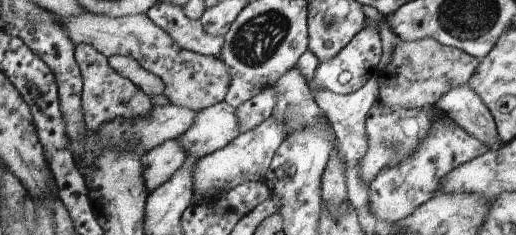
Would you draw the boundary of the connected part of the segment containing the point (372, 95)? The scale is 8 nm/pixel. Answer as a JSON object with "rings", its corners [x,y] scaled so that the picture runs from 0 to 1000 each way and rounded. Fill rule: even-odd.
{"rings":[[[733,323],[717,332],[698,383],[682,400],[655,404],[640,391],[640,383],[616,374],[616,391],[609,391],[607,409],[649,562],[655,672],[672,702],[694,698],[715,630],[713,574],[709,570],[709,502],[713,502],[717,460],[734,417]]]}

